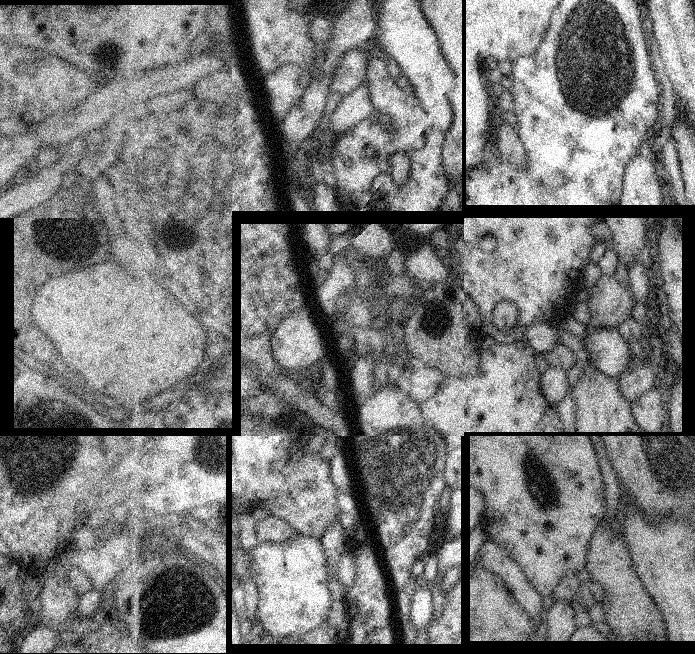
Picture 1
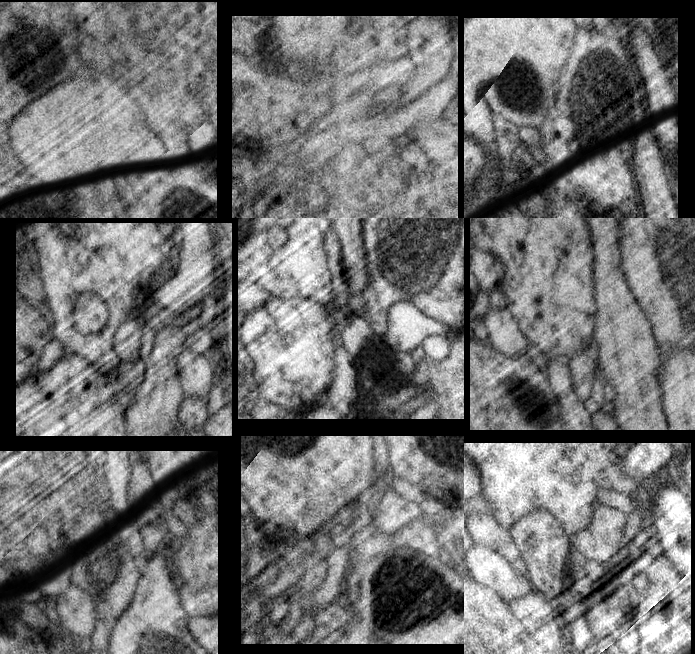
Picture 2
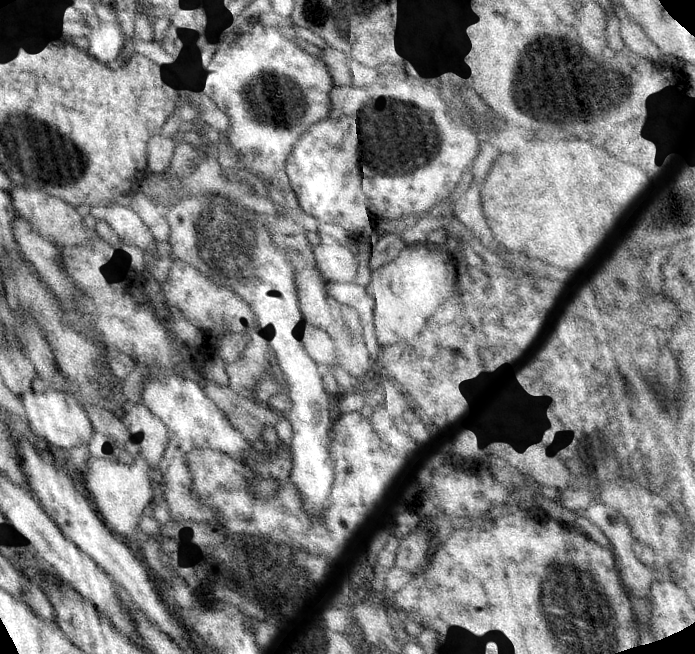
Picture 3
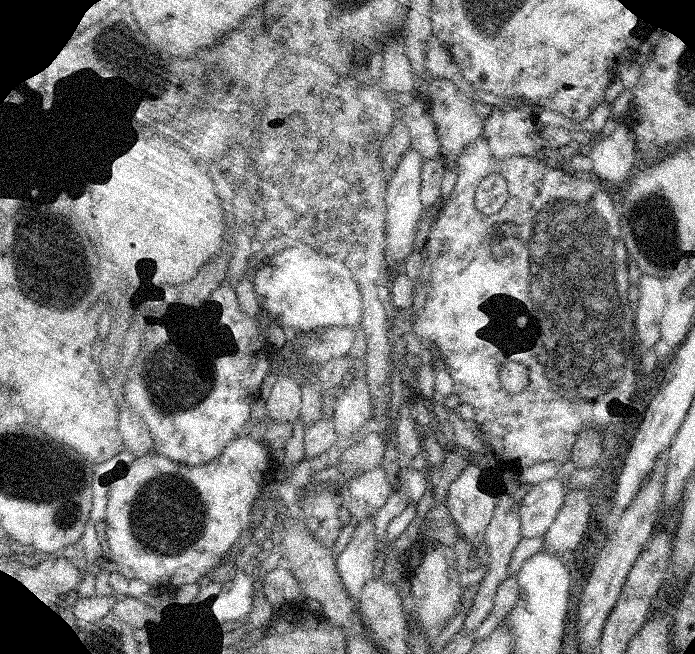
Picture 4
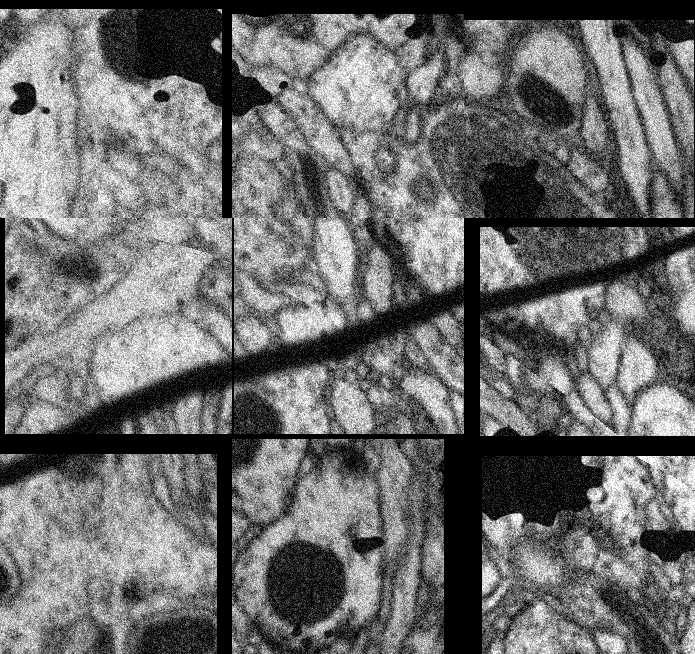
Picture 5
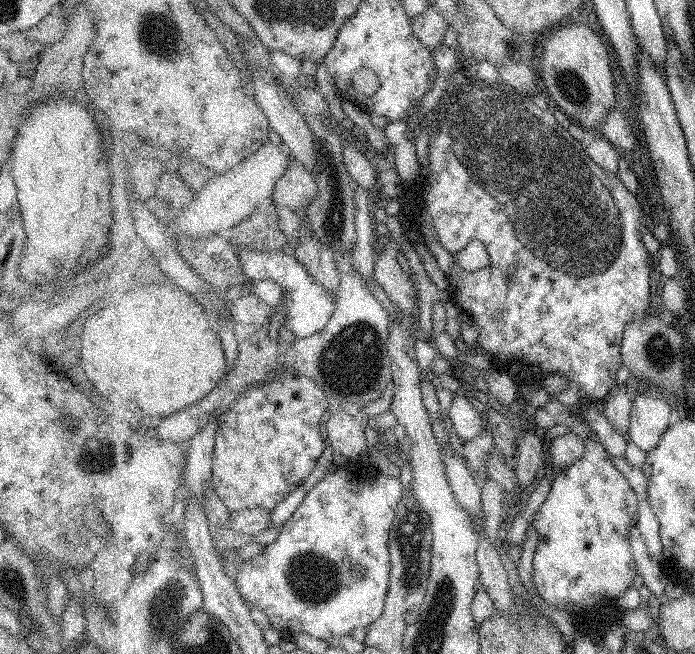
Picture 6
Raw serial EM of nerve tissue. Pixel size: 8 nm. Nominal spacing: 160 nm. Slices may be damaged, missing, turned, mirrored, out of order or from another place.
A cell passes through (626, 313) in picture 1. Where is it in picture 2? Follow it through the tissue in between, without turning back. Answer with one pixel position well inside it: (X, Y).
(630, 359)

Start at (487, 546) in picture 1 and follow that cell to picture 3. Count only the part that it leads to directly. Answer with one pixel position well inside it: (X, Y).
(126, 226)

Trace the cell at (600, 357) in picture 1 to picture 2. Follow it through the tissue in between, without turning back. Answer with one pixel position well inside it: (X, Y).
(196, 371)

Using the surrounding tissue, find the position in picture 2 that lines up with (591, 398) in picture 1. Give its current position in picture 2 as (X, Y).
(162, 395)

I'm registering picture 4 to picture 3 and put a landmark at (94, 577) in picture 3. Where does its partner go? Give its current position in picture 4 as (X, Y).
(668, 473)

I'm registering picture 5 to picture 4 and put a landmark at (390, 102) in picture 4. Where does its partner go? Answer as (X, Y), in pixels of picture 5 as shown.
(242, 137)

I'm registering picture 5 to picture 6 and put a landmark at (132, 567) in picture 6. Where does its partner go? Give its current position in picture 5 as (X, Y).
(129, 583)

